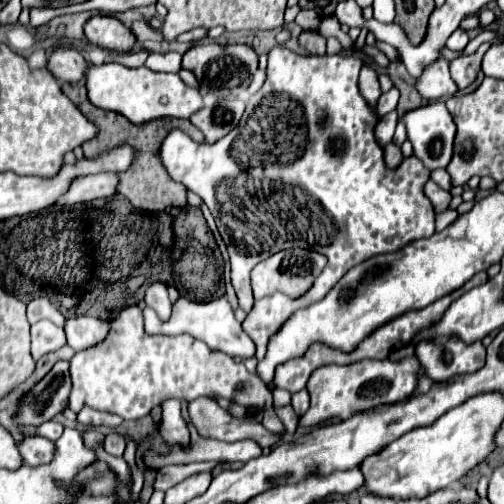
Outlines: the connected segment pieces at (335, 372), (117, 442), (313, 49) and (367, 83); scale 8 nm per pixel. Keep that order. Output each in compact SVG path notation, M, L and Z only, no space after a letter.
M416 355L392 361L372 361L364 359L350 365L324 365L316 369L308 379L308 393L310 393L310 409L300 419L300 427L314 427L328 419L348 419L356 411L366 411L378 405L392 405L406 401L414 395L418 383L416 379L424 375L424 367L420 365Z
M108 433L106 435L106 441L104 441L104 447L112 455L122 455L124 453L124 447L126 447L126 441L124 439L118 439L118 433Z
M302 33L298 37L300 47L304 47L310 55L326 55L326 39L322 39L322 35L318 33Z
M362 67L362 71L360 71L360 95L366 99L370 109L376 113L376 103L378 103L378 97L382 95L382 91L380 91L378 77L372 71L372 67Z

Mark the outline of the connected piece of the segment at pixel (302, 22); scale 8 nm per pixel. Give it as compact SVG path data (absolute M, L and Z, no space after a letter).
M301 10L296 17L296 23L302 27L302 29L318 29L318 23L321 23L321 18L316 15L314 10Z

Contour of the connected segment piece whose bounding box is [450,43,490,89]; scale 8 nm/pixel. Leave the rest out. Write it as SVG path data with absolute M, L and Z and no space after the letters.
M482 43L476 53L462 55L462 57L456 57L454 61L450 61L450 75L460 89L466 89L476 79L480 65L482 65L482 57L488 51L488 47L490 47L490 43Z

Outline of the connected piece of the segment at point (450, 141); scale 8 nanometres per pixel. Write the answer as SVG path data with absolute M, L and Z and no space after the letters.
M434 101L404 115L408 139L414 145L414 155L420 157L426 169L444 169L452 159L456 125L444 101Z

